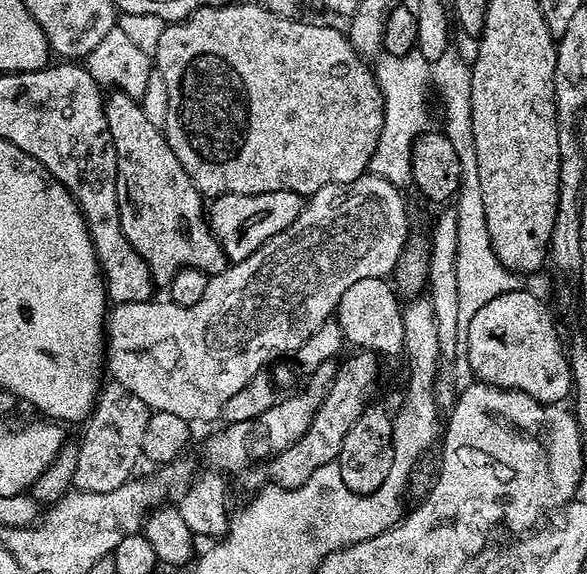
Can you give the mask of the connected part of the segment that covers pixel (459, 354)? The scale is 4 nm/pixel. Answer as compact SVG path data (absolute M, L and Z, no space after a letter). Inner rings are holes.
M460 175L460 185L454 198L454 210L457 215L455 271L458 285L458 331L455 361L450 365L451 376L457 393L471 386L474 382L471 363L468 361L466 343L468 325L471 324L477 310L488 305L495 297L517 290L517 274L503 266L492 249L491 238L488 237L487 217L484 216L484 199L480 190L479 175Z

